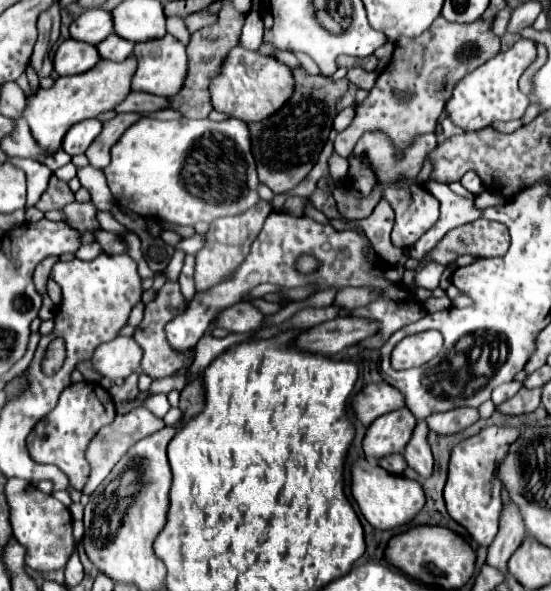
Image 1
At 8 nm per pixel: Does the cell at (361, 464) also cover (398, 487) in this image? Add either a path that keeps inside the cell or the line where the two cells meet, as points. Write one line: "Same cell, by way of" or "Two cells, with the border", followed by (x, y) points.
Same cell, by way of (385, 484), (398, 493)

